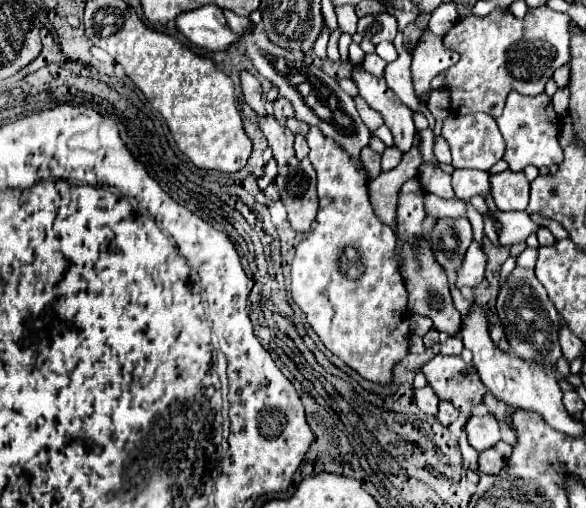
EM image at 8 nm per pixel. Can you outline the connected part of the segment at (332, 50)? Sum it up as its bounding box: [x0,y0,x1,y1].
[327,29,341,61]

